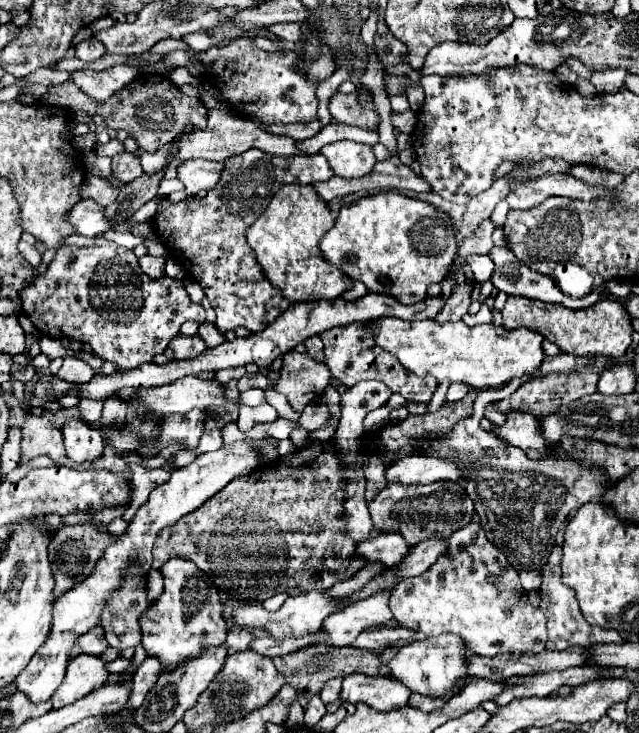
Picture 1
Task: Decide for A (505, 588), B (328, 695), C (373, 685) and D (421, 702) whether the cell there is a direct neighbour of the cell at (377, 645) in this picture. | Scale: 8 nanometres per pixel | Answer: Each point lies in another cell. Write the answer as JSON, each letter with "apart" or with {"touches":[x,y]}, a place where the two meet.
{"A":{"touches":[408,629]},"B":"apart","C":"apart","D":"apart"}

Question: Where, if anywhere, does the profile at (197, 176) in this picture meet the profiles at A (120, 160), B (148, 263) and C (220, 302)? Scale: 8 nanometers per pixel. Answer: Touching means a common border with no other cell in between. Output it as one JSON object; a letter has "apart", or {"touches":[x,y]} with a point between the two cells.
{"A":"apart","B":"apart","C":{"touches":[220,177]}}

